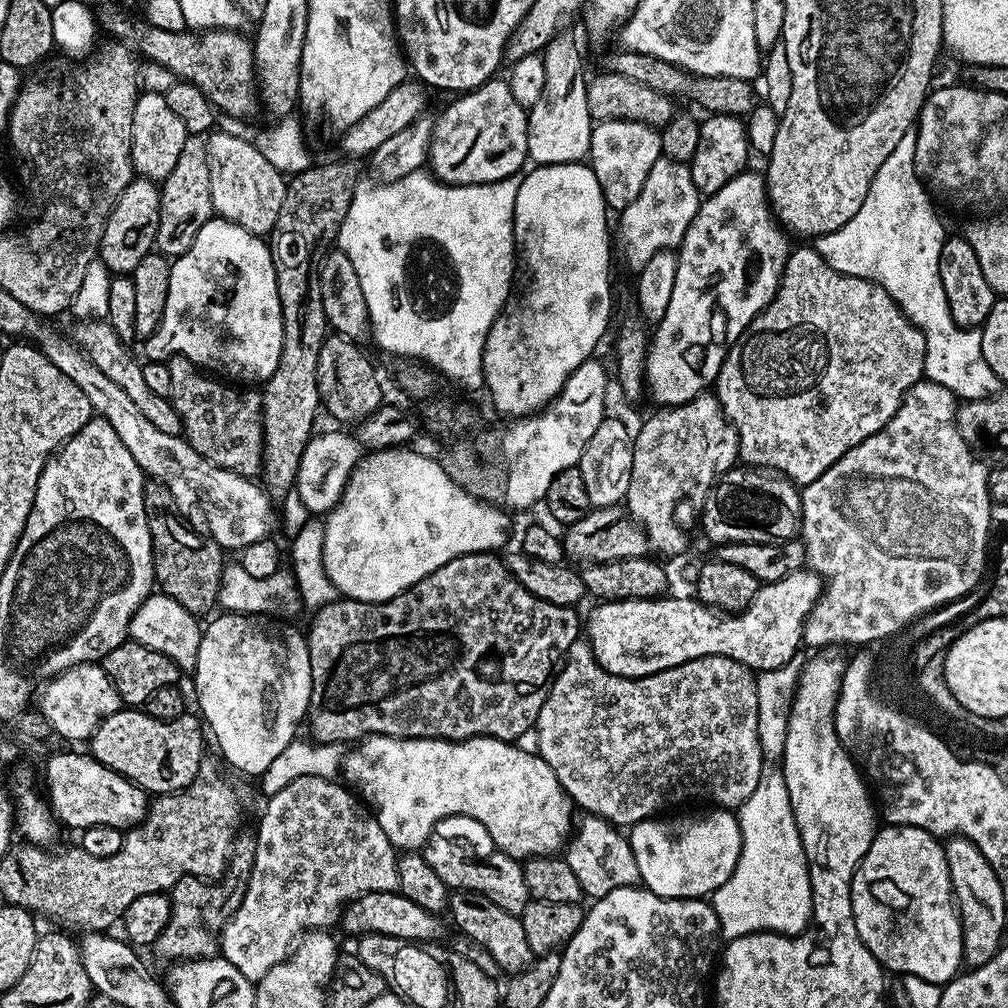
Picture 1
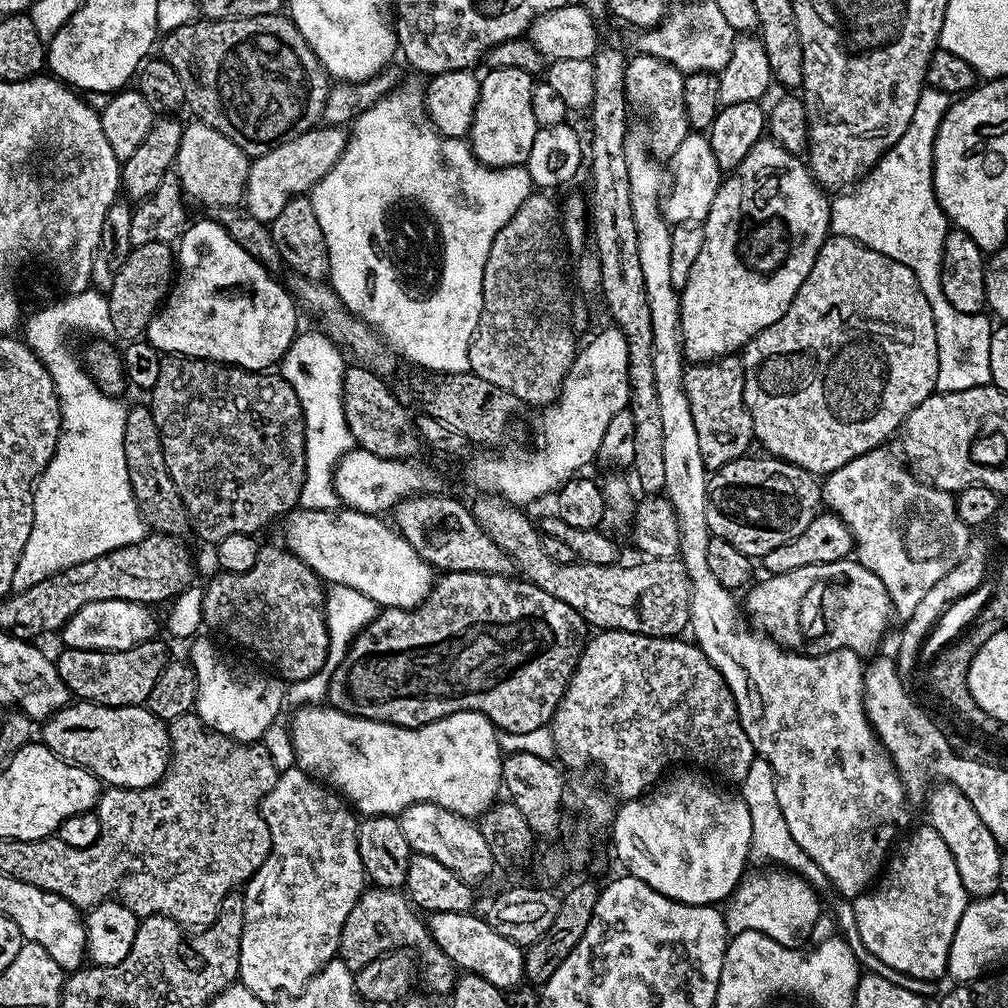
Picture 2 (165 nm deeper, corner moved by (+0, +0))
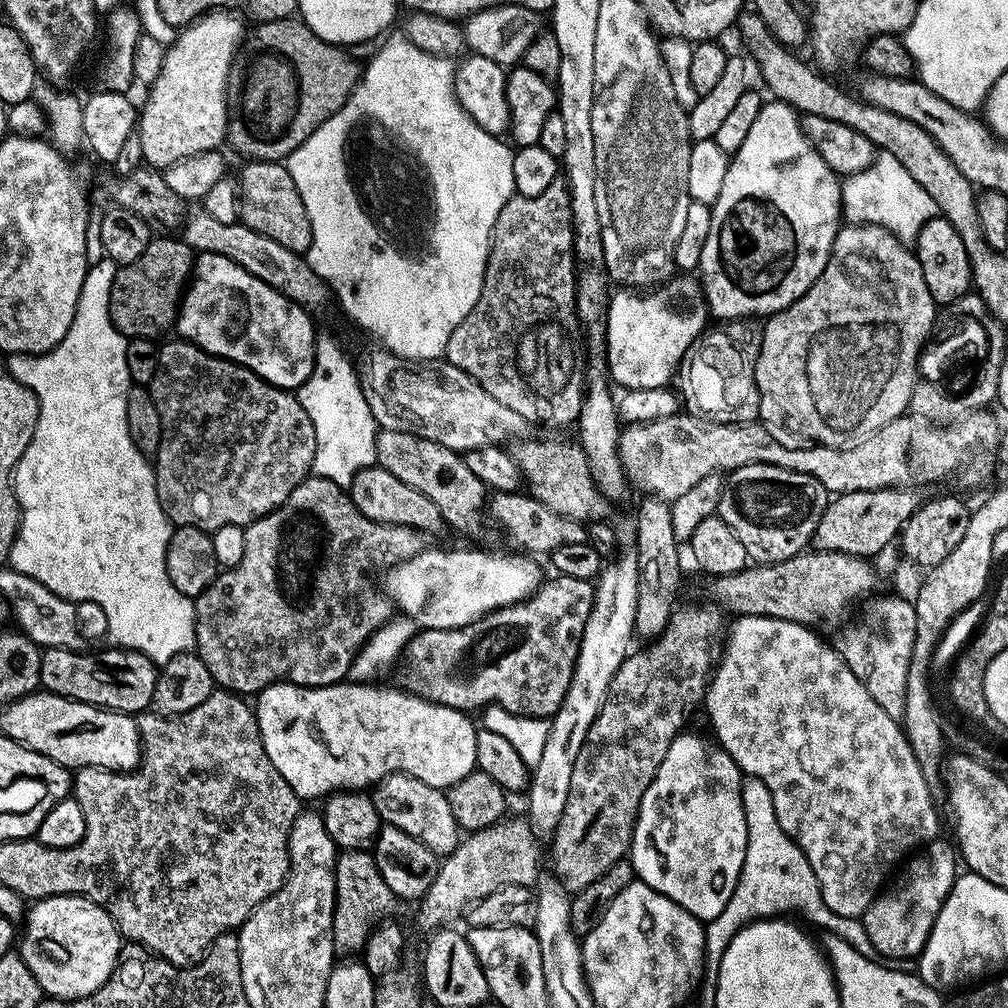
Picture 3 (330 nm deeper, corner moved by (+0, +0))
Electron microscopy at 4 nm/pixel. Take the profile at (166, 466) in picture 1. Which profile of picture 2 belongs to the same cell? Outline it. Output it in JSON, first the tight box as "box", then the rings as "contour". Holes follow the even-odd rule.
{"box":[284,506,434,608],"contour":[[[341,506],[331,512],[300,508],[288,513],[284,524],[284,540],[289,552],[293,552],[315,576],[329,585],[341,584],[358,590],[385,608],[417,608],[432,591],[434,569],[406,542],[406,538],[396,531],[391,523],[383,524],[379,515],[359,512],[347,506]]]}

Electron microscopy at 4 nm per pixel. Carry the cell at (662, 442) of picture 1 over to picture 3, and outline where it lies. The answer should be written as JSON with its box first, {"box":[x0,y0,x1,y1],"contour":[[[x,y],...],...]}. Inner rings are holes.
{"box":[678,318,764,424],"contour":[[[752,318],[716,327],[720,328],[705,331],[689,346],[678,369],[683,407],[687,415],[710,424],[751,424],[760,415],[756,359],[764,329]]]}

